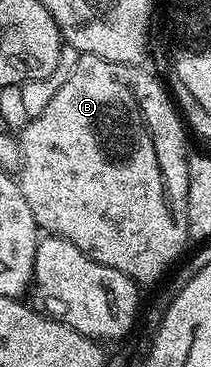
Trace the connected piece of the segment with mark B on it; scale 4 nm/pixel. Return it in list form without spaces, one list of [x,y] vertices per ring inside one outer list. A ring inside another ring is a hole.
[[[83,55],[77,69],[73,69],[69,81],[65,81],[65,85],[61,85],[61,89],[57,89],[57,94],[53,97],[53,101],[49,101],[49,106],[42,111],[41,117],[29,119],[26,126],[17,135],[21,160],[17,167],[17,172],[19,171],[17,182],[29,205],[29,213],[33,213],[36,228],[42,229],[48,236],[64,239],[77,245],[77,249],[81,249],[83,255],[88,255],[90,259],[101,265],[109,265],[109,269],[117,269],[121,273],[125,273],[139,285],[155,283],[167,270],[170,272],[176,266],[180,256],[184,254],[183,246],[189,243],[187,233],[189,177],[185,170],[189,154],[189,148],[187,148],[189,131],[168,88],[164,84],[162,87],[149,72],[143,72],[143,69],[142,66],[134,63],[105,61],[105,57]]]

